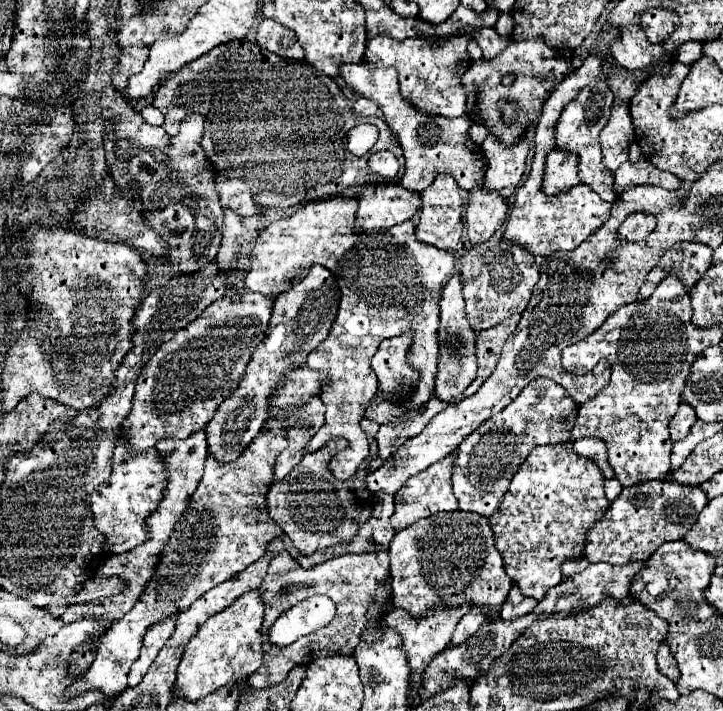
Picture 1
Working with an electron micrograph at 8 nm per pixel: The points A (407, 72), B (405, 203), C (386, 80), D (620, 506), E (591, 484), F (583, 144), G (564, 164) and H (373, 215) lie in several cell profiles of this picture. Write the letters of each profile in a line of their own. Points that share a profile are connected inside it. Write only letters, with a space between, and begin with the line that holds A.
A
B H
C
D
E
F
G

